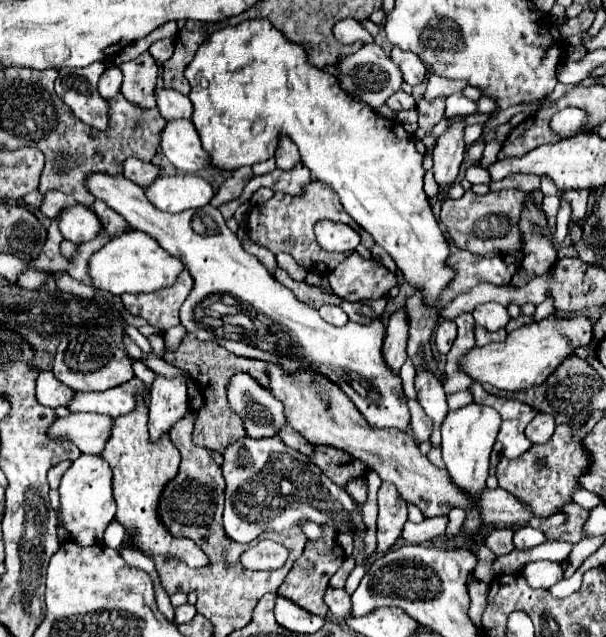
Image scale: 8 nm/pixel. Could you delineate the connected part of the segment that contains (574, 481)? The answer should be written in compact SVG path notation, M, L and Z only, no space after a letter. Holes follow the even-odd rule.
M556 426L556 432L546 444L534 444L528 452L522 456L510 460L502 458L496 468L496 478L500 482L500 488L512 492L516 498L524 500L532 506L536 516L550 516L560 512L566 504L572 504L572 494L580 490L578 480L586 468L590 468L590 454L586 448L582 448L582 430L572 432L568 426ZM544 458L546 466L540 470L536 468L534 460Z

